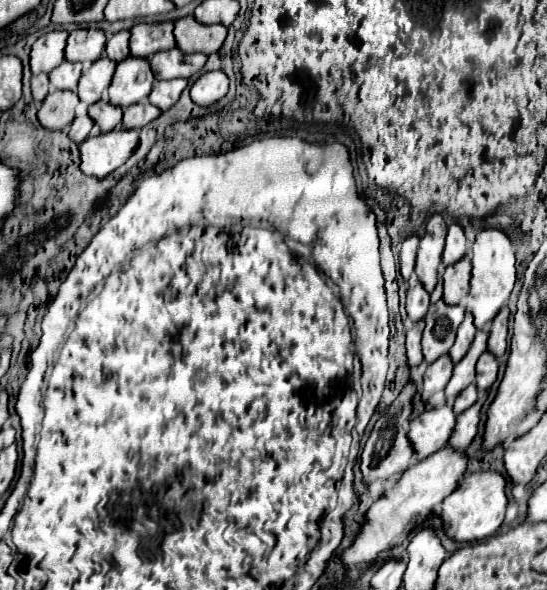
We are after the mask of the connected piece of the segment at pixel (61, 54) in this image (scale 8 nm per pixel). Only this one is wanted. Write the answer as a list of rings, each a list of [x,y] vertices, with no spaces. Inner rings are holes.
[[[53,30],[37,38],[37,42],[31,48],[31,72],[41,74],[41,72],[51,72],[65,60],[65,40],[67,40],[65,30]]]

